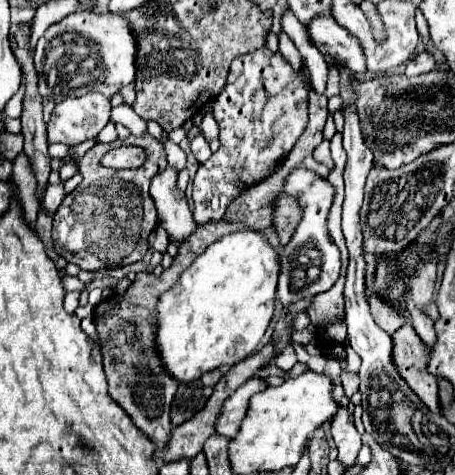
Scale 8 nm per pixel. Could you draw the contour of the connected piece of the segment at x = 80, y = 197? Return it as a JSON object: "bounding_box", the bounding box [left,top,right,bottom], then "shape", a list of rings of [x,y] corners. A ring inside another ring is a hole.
{"bounding_box":[53,133,167,271],"shape":[[[149,133],[143,137],[129,135],[125,141],[99,143],[81,161],[81,185],[69,193],[57,213],[53,215],[53,243],[55,251],[69,263],[79,265],[83,271],[97,271],[109,267],[131,265],[141,261],[147,253],[147,237],[157,227],[157,209],[149,197],[149,183],[153,175],[167,167],[167,155],[161,143]],[[119,145],[137,145],[145,151],[145,163],[137,169],[107,169],[101,167],[101,157]]]}

